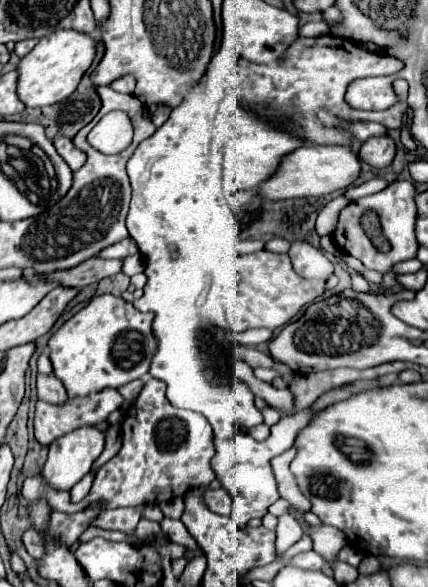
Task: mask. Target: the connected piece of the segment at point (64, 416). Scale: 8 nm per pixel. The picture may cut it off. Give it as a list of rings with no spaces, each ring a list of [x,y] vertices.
[[[112,388],[88,394],[88,396],[68,398],[64,404],[50,404],[50,402],[44,402],[44,400],[36,400],[36,410],[34,410],[34,434],[36,434],[36,440],[40,444],[50,444],[58,436],[62,436],[66,432],[72,432],[72,430],[76,430],[80,426],[88,426],[88,424],[92,426],[92,424],[104,422],[110,412],[120,408],[122,400],[124,398],[118,394],[118,390],[112,390]]]

